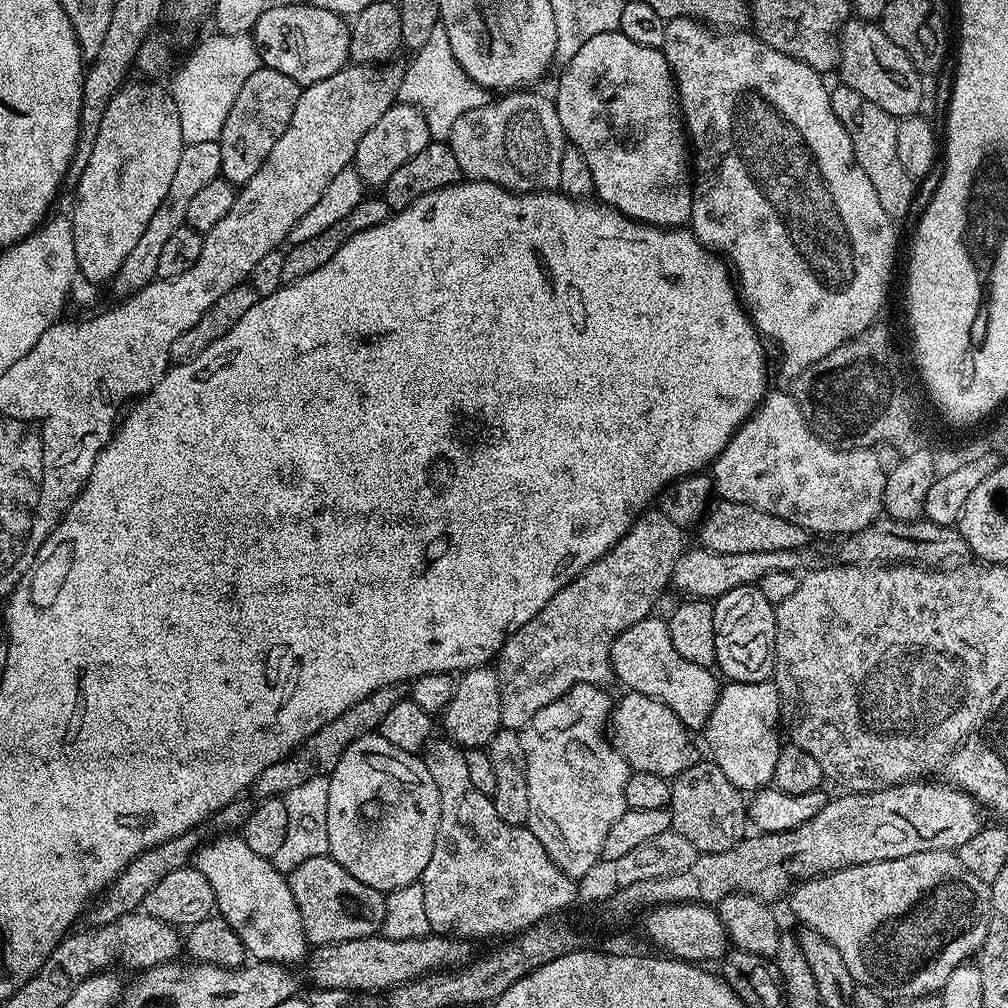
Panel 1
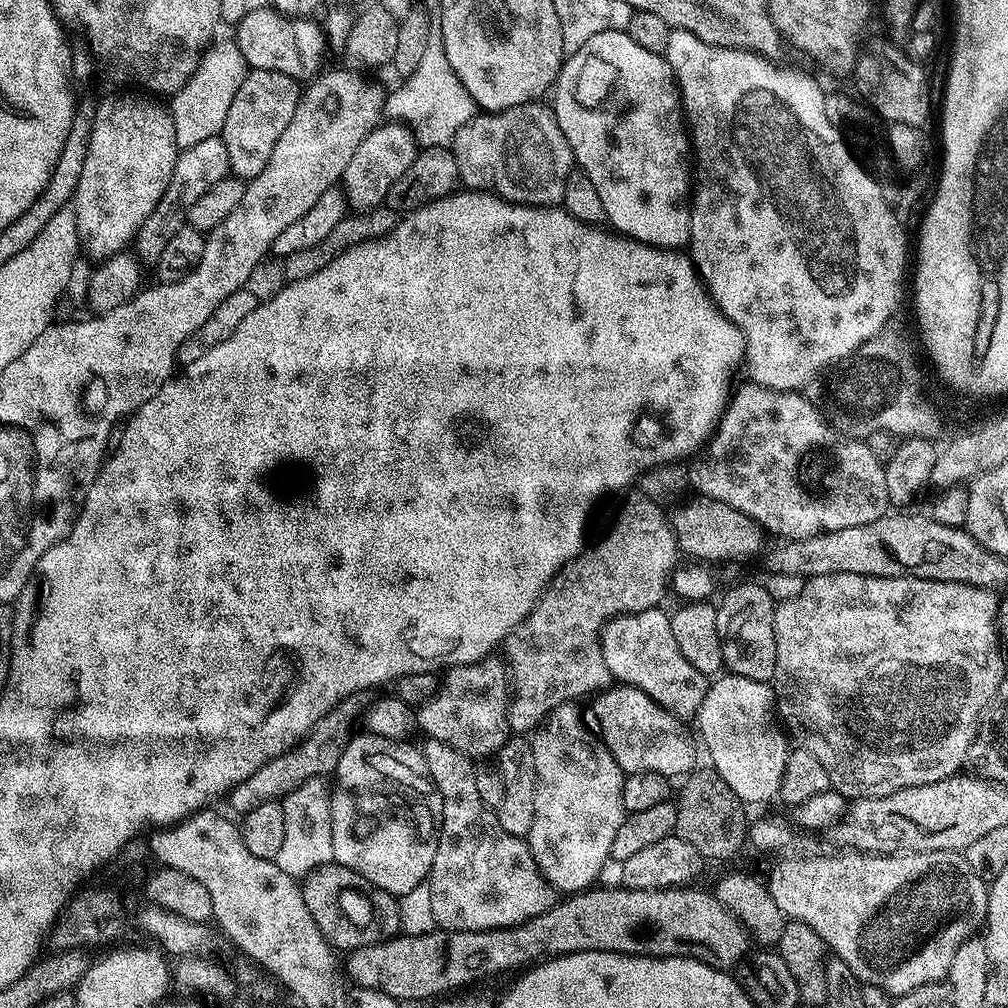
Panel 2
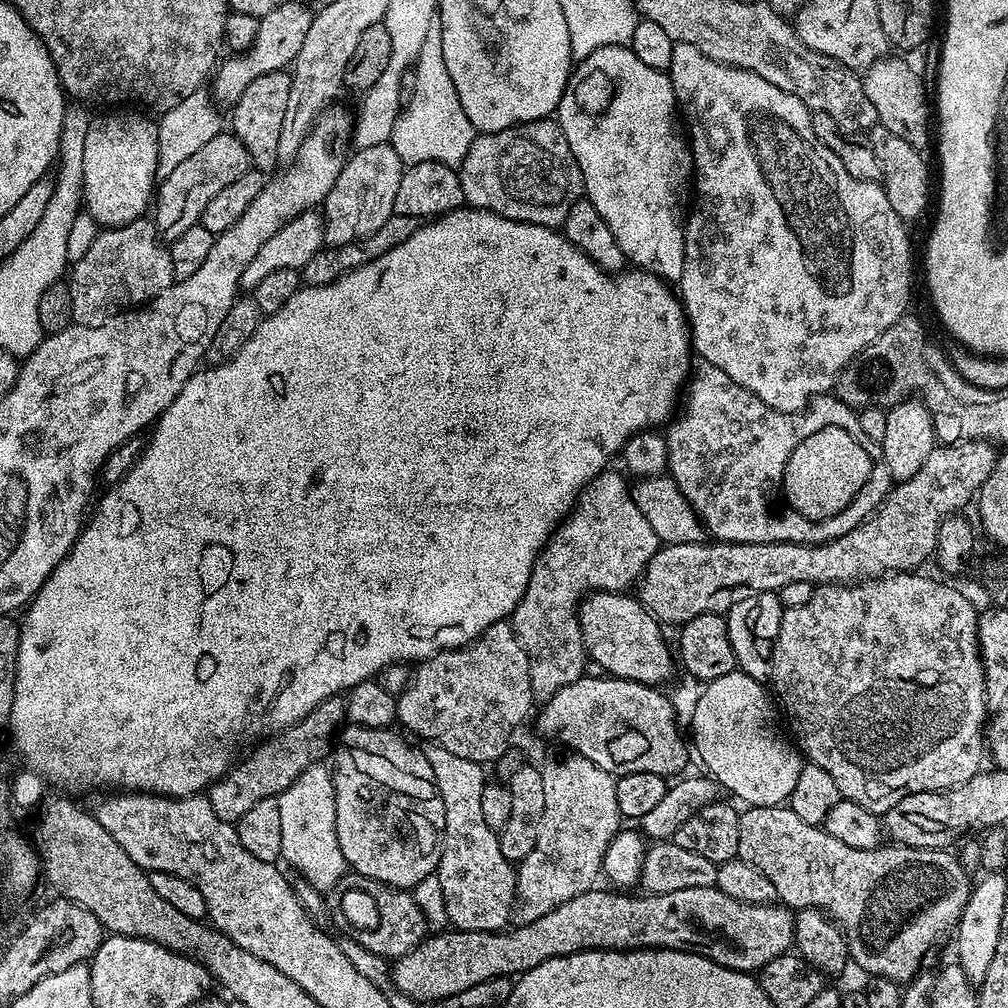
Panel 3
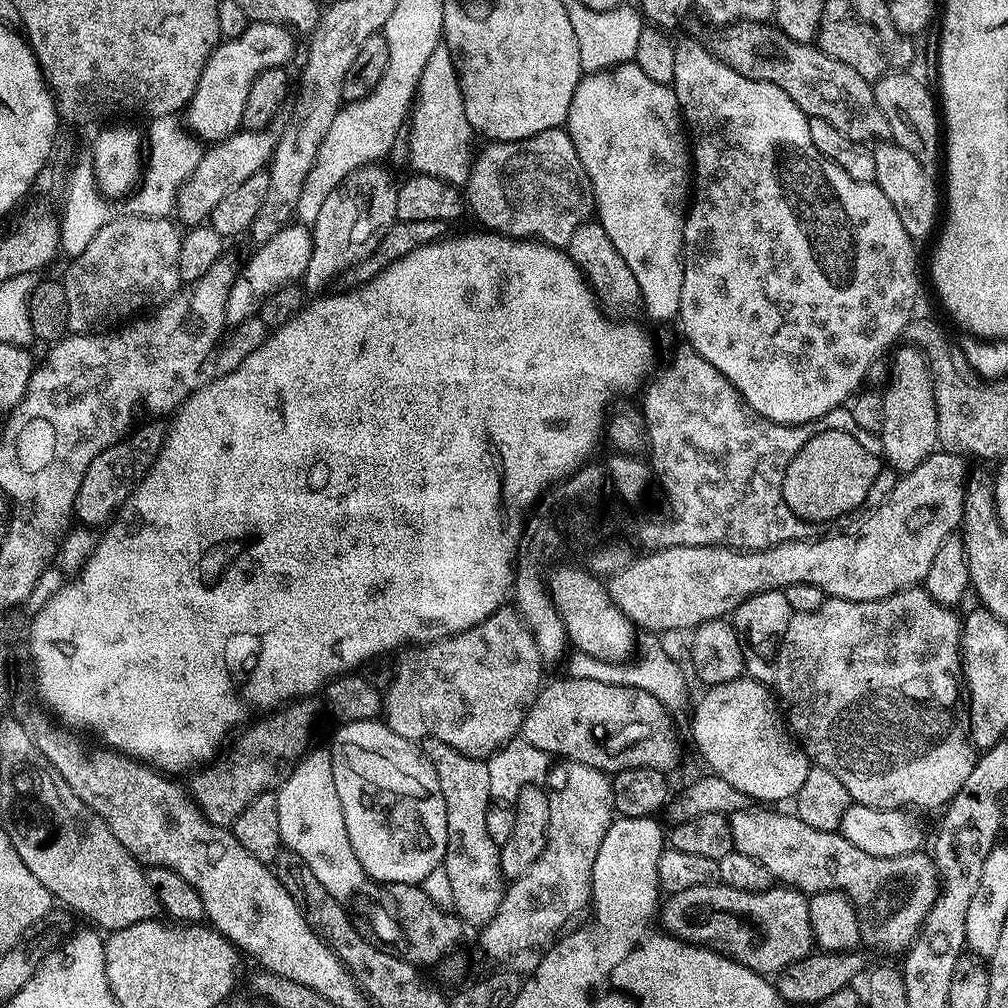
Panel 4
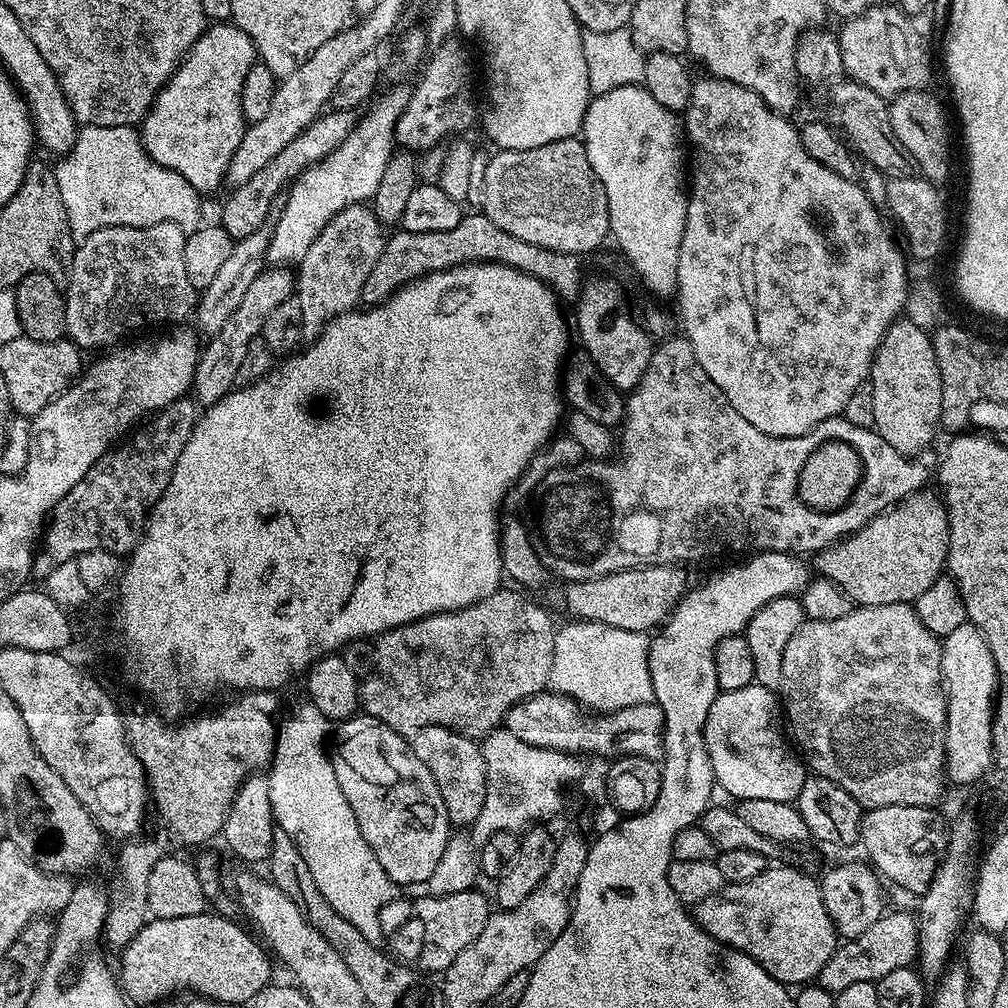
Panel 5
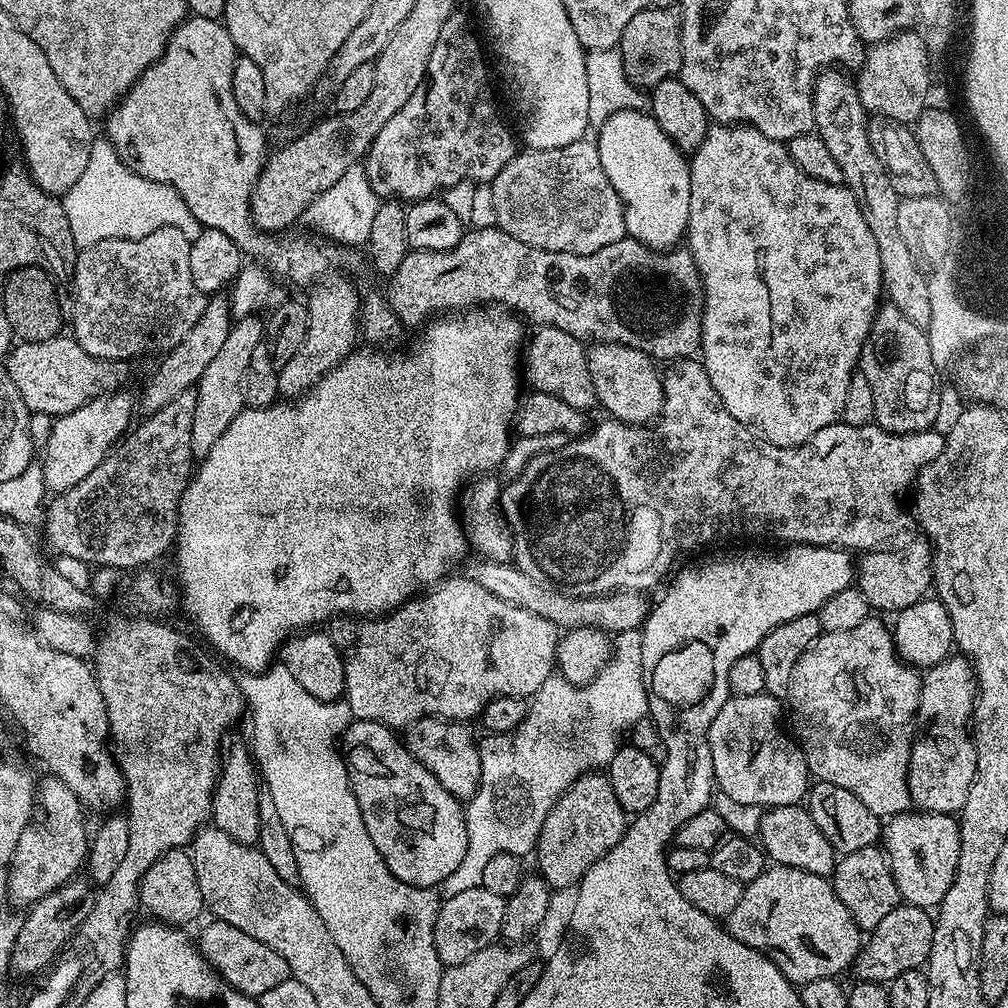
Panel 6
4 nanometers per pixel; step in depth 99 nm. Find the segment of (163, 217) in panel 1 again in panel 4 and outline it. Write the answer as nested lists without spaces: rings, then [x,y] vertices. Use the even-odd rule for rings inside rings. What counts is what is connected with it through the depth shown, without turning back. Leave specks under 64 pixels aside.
[[[276,126],[241,130],[226,139],[215,143],[203,153],[194,174],[180,189],[178,210],[181,211],[179,223],[184,226],[200,226],[211,217],[214,206],[224,195],[230,194],[238,182],[246,182],[250,174],[263,172],[269,167],[272,156],[280,141],[281,129]]]

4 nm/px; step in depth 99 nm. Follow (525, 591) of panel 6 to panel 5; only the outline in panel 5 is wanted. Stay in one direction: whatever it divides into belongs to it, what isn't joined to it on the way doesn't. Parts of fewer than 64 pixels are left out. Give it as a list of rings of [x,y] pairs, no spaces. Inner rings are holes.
[[[653,562],[647,566],[627,568],[614,574],[572,582],[564,592],[564,608],[569,617],[592,620],[595,624],[609,624],[618,630],[651,633],[676,611],[680,599],[690,587],[683,567],[675,563]]]

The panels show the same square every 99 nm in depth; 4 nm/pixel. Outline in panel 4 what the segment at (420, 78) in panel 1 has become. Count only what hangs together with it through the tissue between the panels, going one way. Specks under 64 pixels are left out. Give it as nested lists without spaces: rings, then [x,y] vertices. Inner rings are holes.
[[[443,42],[437,46],[422,70],[411,107],[410,128],[411,124],[412,137],[408,140],[408,156],[416,167],[413,169],[421,176],[438,178],[447,184],[467,185],[474,161],[474,152],[471,152],[474,129],[470,126],[470,118],[466,118],[456,62],[452,58],[452,51]]]

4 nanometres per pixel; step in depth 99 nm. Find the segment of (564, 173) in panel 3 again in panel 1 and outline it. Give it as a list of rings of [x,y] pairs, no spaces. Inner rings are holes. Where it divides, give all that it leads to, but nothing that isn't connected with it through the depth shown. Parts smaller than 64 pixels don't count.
[[[513,90],[489,99],[487,104],[474,110],[466,110],[450,130],[446,143],[458,158],[461,173],[470,180],[485,180],[502,186],[507,192],[550,192],[559,189],[558,173],[562,166],[562,150],[566,137],[558,110],[551,99],[539,96],[532,90]]]

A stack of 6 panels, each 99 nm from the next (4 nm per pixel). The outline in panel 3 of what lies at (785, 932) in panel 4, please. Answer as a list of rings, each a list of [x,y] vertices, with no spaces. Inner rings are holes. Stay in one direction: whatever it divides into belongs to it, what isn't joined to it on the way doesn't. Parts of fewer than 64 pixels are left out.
[[[715,886],[694,890],[674,890],[670,894],[657,896],[651,894],[619,896],[616,892],[600,891],[593,890],[578,894],[578,898],[570,898],[570,902],[550,910],[550,914],[529,924],[520,924],[516,929],[513,927],[511,931],[437,931],[424,939],[413,952],[407,952],[391,965],[391,983],[395,991],[401,992],[403,996],[409,996],[411,1000],[435,1002],[450,998],[454,994],[462,994],[462,990],[470,990],[470,986],[478,986],[478,982],[486,982],[490,978],[499,976],[512,978],[521,972],[529,972],[531,968],[550,958],[558,958],[571,952],[589,952],[591,948],[605,950],[669,948],[710,958],[718,962],[718,966],[726,966],[730,970],[756,974],[766,966],[766,962],[774,962],[774,958],[785,955],[793,947],[796,938],[794,934],[796,918],[793,909],[785,908],[779,902],[774,904],[738,902],[738,898],[730,898],[730,894],[722,894],[722,890],[718,890]]]

